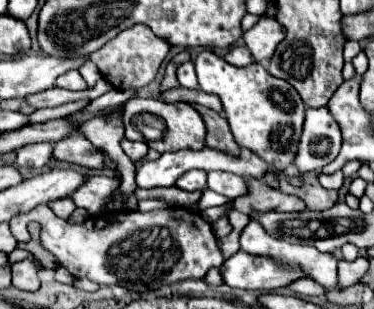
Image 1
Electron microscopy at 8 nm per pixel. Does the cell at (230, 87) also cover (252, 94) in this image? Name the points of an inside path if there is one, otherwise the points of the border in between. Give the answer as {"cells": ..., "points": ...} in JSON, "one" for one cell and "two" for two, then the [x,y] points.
{"cells":"one","points":[[230,90]]}

